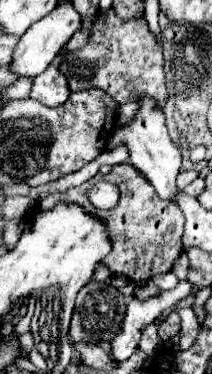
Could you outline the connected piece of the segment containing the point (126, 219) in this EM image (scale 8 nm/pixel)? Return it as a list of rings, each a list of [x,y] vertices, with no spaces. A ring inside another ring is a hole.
[[[131,164],[113,166],[113,170],[107,176],[99,174],[91,182],[85,182],[77,188],[69,188],[67,192],[57,192],[57,194],[51,194],[51,196],[39,200],[37,206],[33,208],[33,212],[27,218],[31,218],[35,212],[53,210],[59,202],[77,204],[77,206],[85,208],[85,212],[89,212],[91,216],[105,220],[109,240],[111,240],[111,252],[109,252],[109,256],[105,256],[105,260],[101,264],[107,266],[111,274],[127,276],[131,282],[139,284],[139,282],[145,282],[153,276],[157,276],[157,274],[171,272],[175,260],[185,252],[185,246],[181,244],[183,222],[185,222],[181,212],[177,212],[175,206],[165,204],[165,200],[161,200],[157,196],[157,192],[153,192],[153,186]],[[101,180],[113,182],[121,190],[121,200],[119,200],[117,208],[113,208],[113,210],[97,210],[87,200],[89,186],[95,184],[95,182],[101,182]]]

